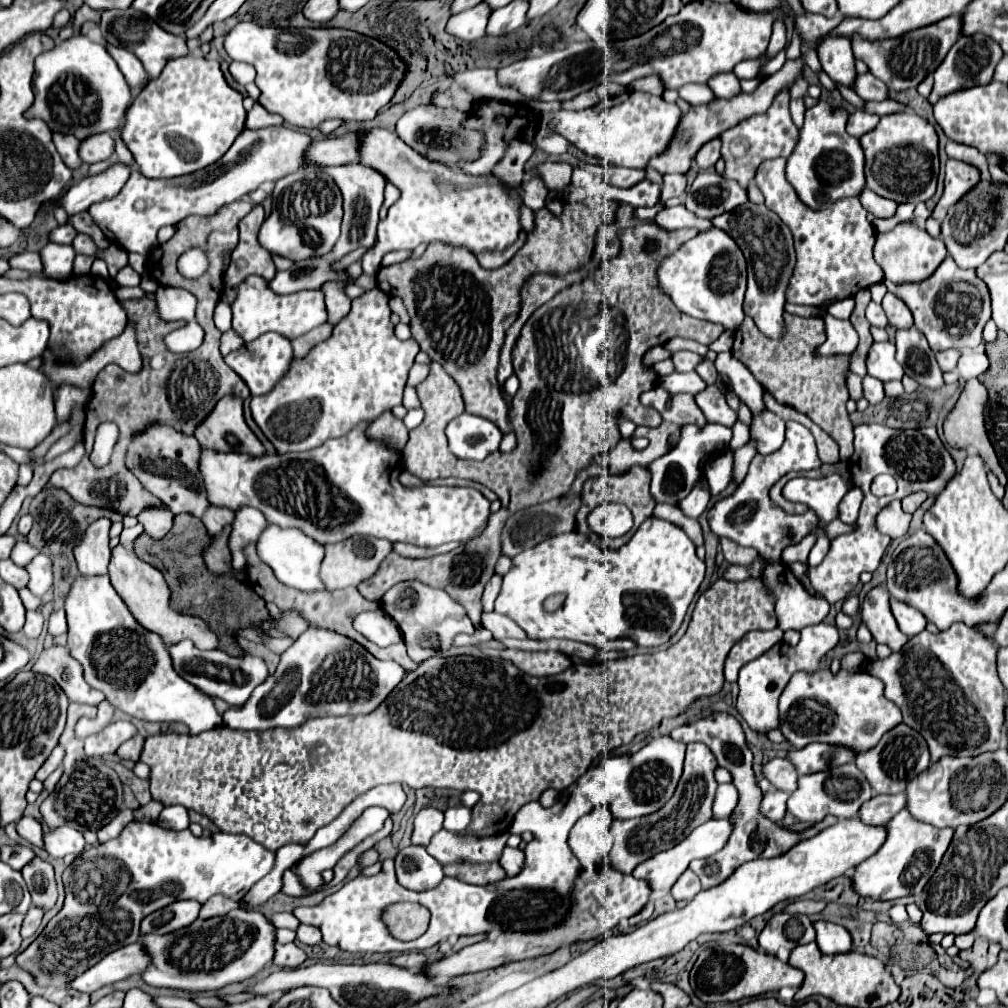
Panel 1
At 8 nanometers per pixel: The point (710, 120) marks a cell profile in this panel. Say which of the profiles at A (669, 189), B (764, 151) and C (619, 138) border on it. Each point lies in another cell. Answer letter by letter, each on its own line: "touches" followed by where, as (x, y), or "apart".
A: touches (674, 173)
B: touches (752, 114)
C: touches (669, 142)

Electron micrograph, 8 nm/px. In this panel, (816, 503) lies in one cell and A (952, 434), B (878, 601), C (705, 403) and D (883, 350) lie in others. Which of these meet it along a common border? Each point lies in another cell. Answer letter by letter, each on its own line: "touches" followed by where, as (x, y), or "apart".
A: apart
B: apart
C: apart
D: apart

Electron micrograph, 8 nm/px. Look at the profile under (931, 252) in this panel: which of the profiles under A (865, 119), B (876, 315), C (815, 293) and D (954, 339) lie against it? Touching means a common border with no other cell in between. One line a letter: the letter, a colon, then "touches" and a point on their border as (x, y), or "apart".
A: apart
B: apart
C: touches (874, 257)
D: touches (918, 281)

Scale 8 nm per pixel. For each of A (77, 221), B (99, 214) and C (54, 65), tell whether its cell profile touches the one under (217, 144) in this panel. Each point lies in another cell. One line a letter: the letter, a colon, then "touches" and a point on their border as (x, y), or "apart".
A: apart
B: touches (191, 172)
C: touches (127, 108)

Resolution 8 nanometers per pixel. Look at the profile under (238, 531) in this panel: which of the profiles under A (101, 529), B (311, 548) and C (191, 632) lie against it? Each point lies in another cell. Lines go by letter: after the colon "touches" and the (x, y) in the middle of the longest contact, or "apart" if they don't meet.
A: apart
B: touches (261, 532)
C: apart

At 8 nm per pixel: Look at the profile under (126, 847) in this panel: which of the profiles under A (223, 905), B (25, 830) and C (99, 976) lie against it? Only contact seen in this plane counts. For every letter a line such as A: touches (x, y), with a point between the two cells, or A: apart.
A: touches (223, 895)
B: apart
C: touches (100, 959)

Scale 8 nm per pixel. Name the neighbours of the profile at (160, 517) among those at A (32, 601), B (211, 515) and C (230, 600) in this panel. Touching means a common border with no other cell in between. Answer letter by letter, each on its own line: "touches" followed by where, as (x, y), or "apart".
A: apart
B: apart
C: touches (161, 536)

